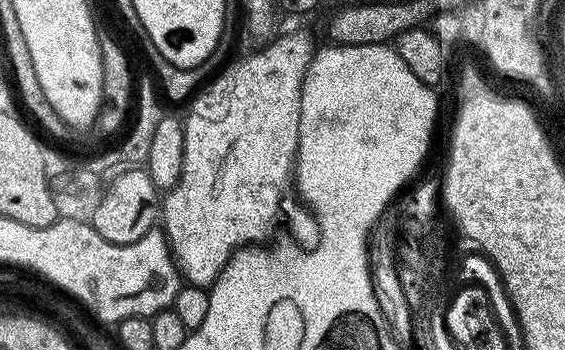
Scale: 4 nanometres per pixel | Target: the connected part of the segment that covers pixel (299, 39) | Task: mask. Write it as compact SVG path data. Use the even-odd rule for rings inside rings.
M287 32L276 35L271 43L265 45L259 52L252 52L242 57L240 64L228 63L218 74L206 81L205 87L190 101L191 109L183 120L183 165L179 181L172 188L166 189L161 200L161 228L167 233L167 241L171 244L171 252L175 263L179 265L182 279L189 284L210 286L221 274L221 270L229 262L234 252L241 248L258 245L271 232L275 219L279 216L279 207L287 196L287 191L293 188L293 173L295 170L295 155L299 153L299 123L301 122L301 94L303 79L317 51L317 44L311 41L307 32Z

